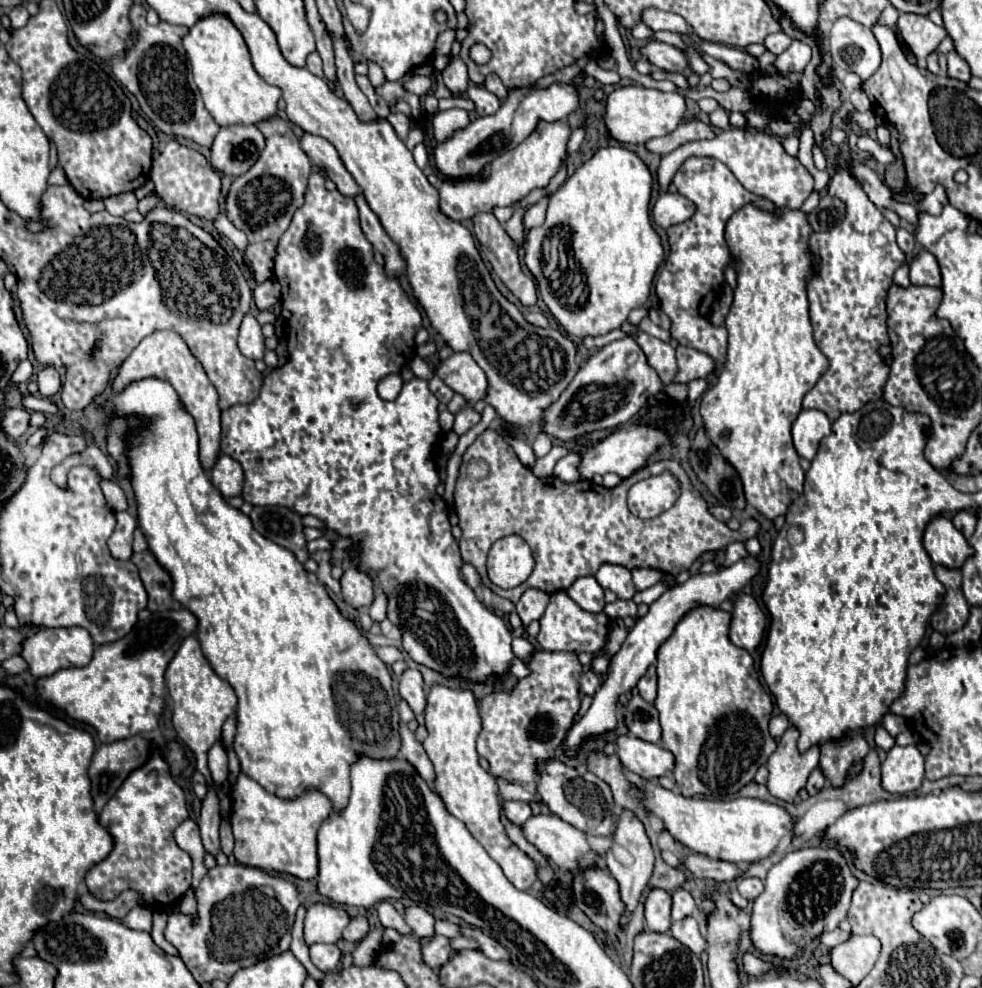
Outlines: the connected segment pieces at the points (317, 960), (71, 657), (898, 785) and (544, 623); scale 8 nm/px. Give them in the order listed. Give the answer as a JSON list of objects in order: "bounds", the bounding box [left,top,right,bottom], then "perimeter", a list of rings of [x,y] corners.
[{"bounds":[309,944,341,972],"perimeter":[[[313,944],[309,946],[311,962],[321,970],[321,972],[333,972],[339,966],[341,960],[341,950],[335,944]]]},{"bounds":[21,628,93,678],"perimeter":[[[43,628],[37,630],[33,634],[29,634],[23,642],[21,642],[21,658],[25,658],[29,672],[37,678],[41,676],[49,676],[61,668],[69,668],[69,666],[85,666],[89,662],[89,658],[93,656],[93,642],[91,636],[85,628]]]},{"bounds":[881,746,925,794],"perimeter":[[[893,746],[881,762],[881,786],[891,794],[913,792],[923,782],[925,758],[915,746]]]},{"bounds":[537,592,611,652],"perimeter":[[[565,592],[551,594],[551,602],[539,624],[541,632],[537,634],[537,644],[547,652],[599,652],[607,646],[611,636],[611,620],[605,614],[581,610]]]}]

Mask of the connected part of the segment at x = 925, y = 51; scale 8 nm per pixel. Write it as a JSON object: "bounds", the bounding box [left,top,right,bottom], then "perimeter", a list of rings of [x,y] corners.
{"bounds":[897,14,947,62],"perimeter":[[[901,14],[897,20],[897,28],[919,62],[925,62],[927,56],[935,52],[939,42],[947,36],[945,28],[933,24],[927,16],[919,14]]]}

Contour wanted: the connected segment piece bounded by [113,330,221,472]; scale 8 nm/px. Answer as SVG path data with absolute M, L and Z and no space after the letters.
M161 330L141 340L141 344L129 354L129 358L119 366L119 372L113 380L113 392L125 390L131 382L143 380L143 378L159 378L169 382L175 392L179 394L179 400L183 408L195 418L197 434L199 434L199 460L201 466L209 472L217 458L219 458L219 436L221 436L221 410L217 406L217 390L209 382L203 366L193 358L187 344L181 340L179 334Z

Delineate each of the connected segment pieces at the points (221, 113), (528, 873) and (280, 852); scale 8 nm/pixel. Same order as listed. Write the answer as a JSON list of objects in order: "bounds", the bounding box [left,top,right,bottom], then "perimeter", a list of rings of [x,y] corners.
[{"bounds":[183,14,281,128],"perimeter":[[[211,14],[201,18],[183,38],[183,46],[193,66],[195,84],[201,92],[205,108],[219,126],[223,128],[237,124],[257,126],[259,122],[275,118],[281,90],[267,84],[255,72],[241,32],[233,26],[233,22],[227,16]]]},{"bounds":[423,684,535,890],"perimeter":[[[435,684],[427,694],[425,708],[425,726],[429,736],[423,742],[423,748],[433,762],[435,782],[433,792],[443,800],[449,814],[459,818],[471,836],[487,850],[487,854],[503,868],[505,876],[519,890],[529,890],[535,882],[535,864],[533,860],[513,846],[499,822],[499,800],[497,800],[497,782],[495,776],[485,772],[479,766],[479,754],[475,750],[475,740],[481,732],[481,718],[477,714],[477,702],[471,692],[465,690],[447,690],[445,686]]]},{"bounds":[231,774,331,880],"perimeter":[[[239,774],[237,784],[231,792],[233,806],[231,806],[231,826],[235,836],[235,850],[233,856],[239,864],[261,868],[265,872],[289,874],[301,880],[311,880],[317,876],[317,830],[319,826],[331,816],[331,802],[319,794],[317,790],[307,790],[303,796],[295,800],[281,800],[269,792],[265,792],[257,782]]]}]

